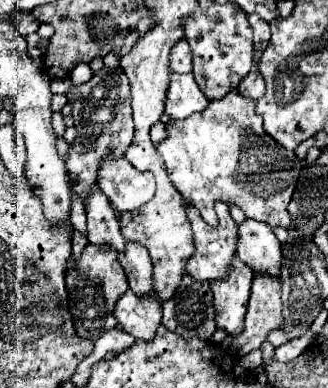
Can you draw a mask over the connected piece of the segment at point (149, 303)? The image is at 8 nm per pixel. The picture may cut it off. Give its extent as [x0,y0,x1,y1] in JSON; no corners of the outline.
[115,291,161,339]

